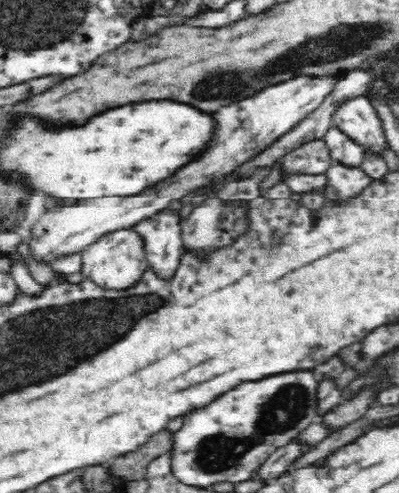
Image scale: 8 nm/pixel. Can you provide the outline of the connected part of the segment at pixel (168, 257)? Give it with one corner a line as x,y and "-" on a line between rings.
171,205
134,225
145,240
149,266
163,278
174,275
179,255
185,249
182,242
182,221
179,209

